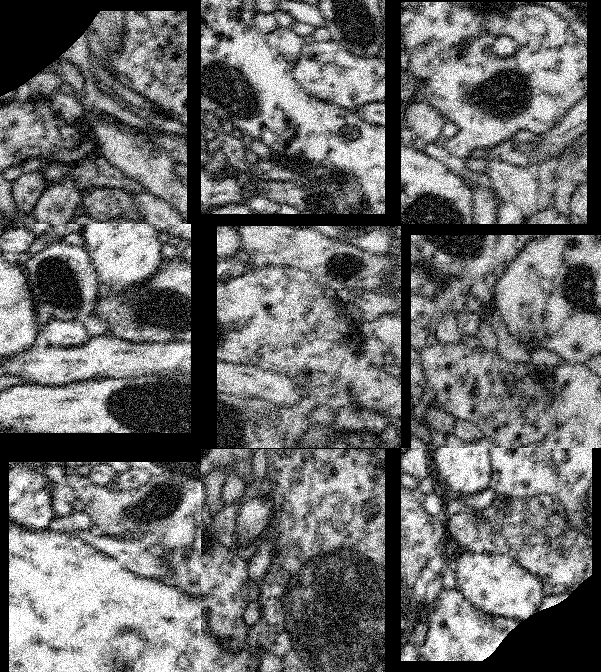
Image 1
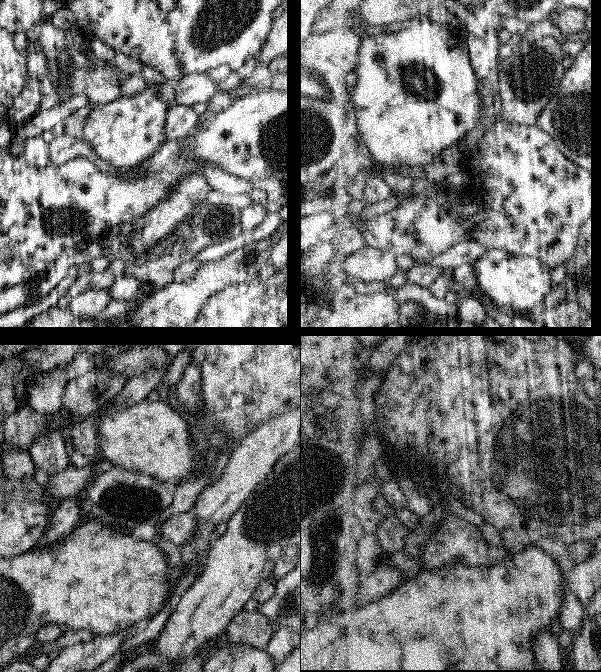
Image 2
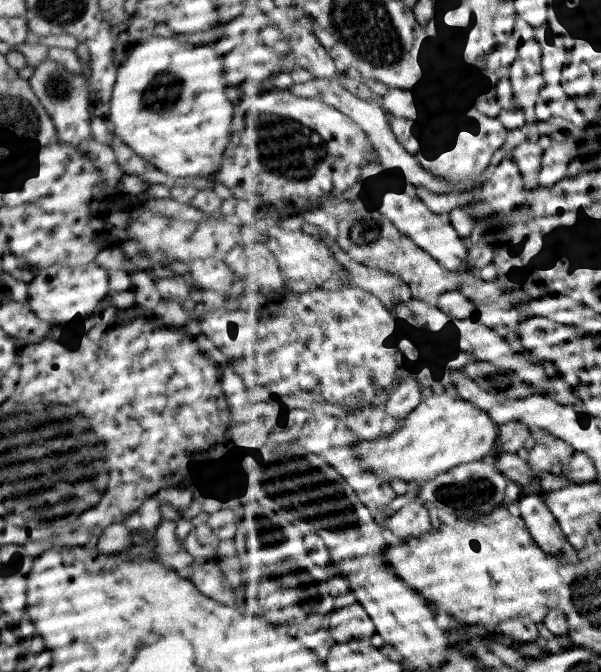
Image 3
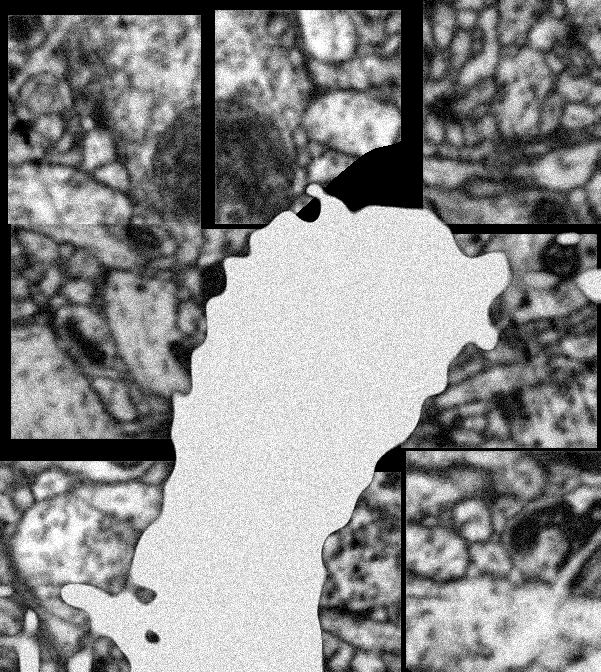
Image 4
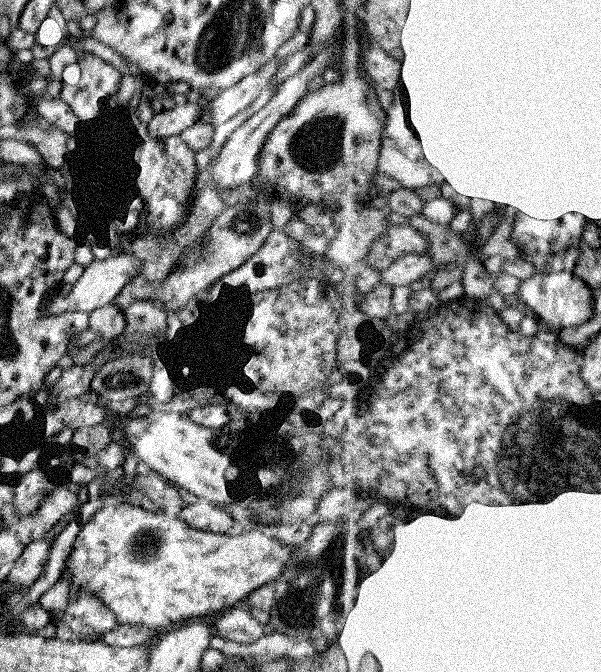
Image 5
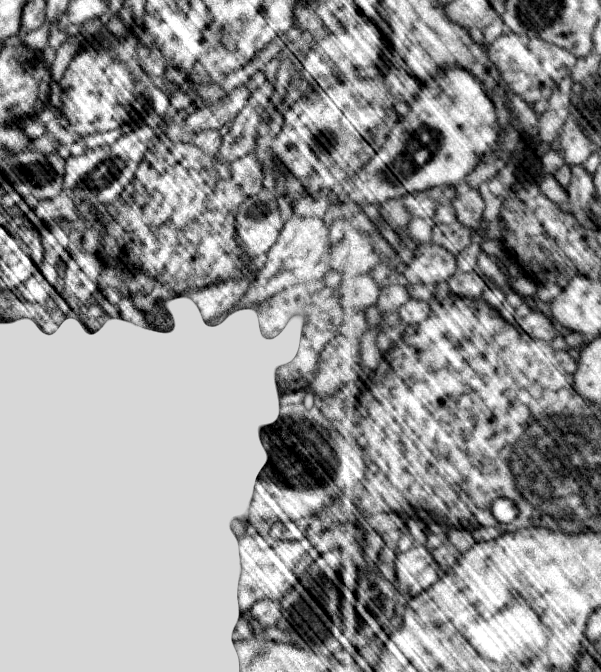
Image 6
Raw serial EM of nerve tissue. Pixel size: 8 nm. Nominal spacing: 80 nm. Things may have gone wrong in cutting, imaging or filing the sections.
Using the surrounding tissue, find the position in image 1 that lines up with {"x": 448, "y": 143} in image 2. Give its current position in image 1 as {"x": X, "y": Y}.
{"x": 551, "y": 355}

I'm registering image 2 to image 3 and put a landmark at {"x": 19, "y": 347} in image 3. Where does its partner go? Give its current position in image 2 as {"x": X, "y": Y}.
{"x": 580, "y": 344}

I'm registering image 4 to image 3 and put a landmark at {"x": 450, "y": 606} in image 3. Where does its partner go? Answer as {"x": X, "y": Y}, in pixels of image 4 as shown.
{"x": 20, "y": 431}

